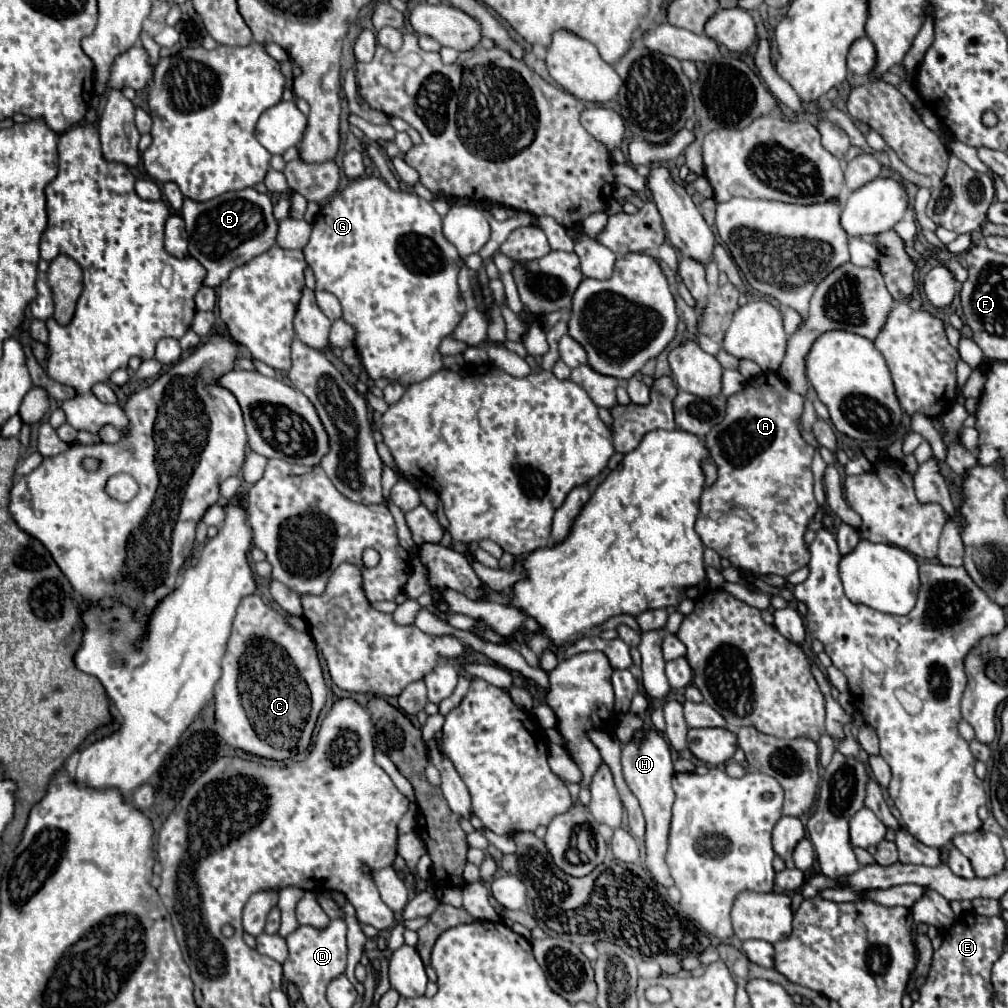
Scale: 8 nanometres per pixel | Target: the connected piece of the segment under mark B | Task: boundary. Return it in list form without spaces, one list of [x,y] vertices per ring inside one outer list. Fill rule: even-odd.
[[[255,189],[223,193],[205,203],[185,199],[181,217],[189,235],[189,255],[205,267],[207,275],[203,285],[213,289],[217,289],[235,267],[245,265],[275,245],[277,219],[271,213],[271,199]]]

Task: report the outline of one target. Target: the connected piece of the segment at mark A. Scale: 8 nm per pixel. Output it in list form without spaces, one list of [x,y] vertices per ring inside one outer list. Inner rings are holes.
[[[761,373],[751,381],[753,383],[747,383],[743,391],[727,397],[727,413],[723,421],[705,437],[709,457],[717,465],[717,481],[703,489],[695,531],[705,547],[715,549],[721,557],[729,559],[733,567],[747,569],[757,575],[791,575],[793,571],[805,567],[811,557],[809,547],[805,545],[805,531],[819,509],[813,495],[811,473],[815,449],[803,441],[797,429],[803,413],[803,397],[791,393],[777,373]],[[719,491],[725,491],[723,497],[713,497],[719,495]],[[735,509],[745,509],[753,521],[741,519],[733,513]]]

